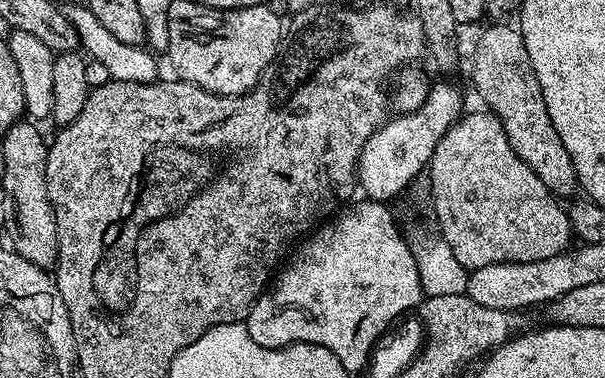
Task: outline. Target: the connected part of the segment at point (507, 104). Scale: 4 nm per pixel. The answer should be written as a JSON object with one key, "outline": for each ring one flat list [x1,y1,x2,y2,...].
{"outline":[[471,21,468,25,459,25,456,28,461,73,471,80,472,87,479,92,480,99,484,101,482,104,503,124,505,135,508,136,513,151,536,172,541,182,559,195,576,192,575,168,569,159,569,151,565,151,565,143,561,143,561,135,557,135,557,127,553,127,553,119,549,119,549,111,545,107,545,99,541,95,541,83,537,83,533,63,529,63,529,51,525,51,525,39,519,34,518,28,514,24,487,24]]}

